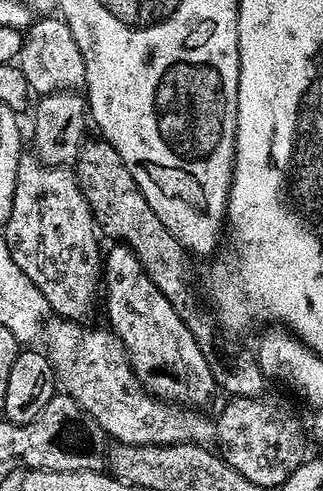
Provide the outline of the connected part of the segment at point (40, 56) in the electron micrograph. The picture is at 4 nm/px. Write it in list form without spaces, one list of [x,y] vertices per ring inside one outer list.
[[[40,17],[23,32],[24,43],[20,47],[18,65],[22,69],[22,77],[26,77],[29,92],[37,96],[53,95],[59,91],[79,92],[86,84],[86,60],[82,57],[82,49],[78,49],[78,41],[74,41],[74,33],[70,33],[68,20],[63,17]]]

